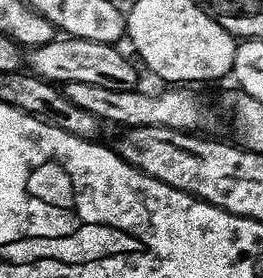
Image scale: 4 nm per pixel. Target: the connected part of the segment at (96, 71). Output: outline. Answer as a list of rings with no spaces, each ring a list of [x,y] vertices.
[[[57,35],[51,43],[43,43],[39,47],[28,50],[27,69],[44,81],[54,82],[58,86],[67,83],[92,83],[98,87],[107,87],[111,91],[138,88],[138,66],[136,64],[133,66],[117,48],[116,44],[108,41]]]

